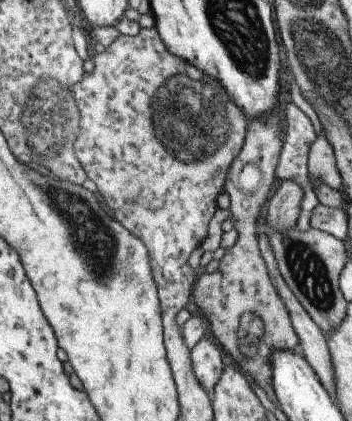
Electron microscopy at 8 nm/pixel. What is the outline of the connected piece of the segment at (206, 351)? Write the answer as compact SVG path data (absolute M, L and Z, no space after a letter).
M203 337L191 351L191 362L195 378L199 380L203 390L211 396L213 388L219 382L219 376L224 371L222 349L209 337Z

